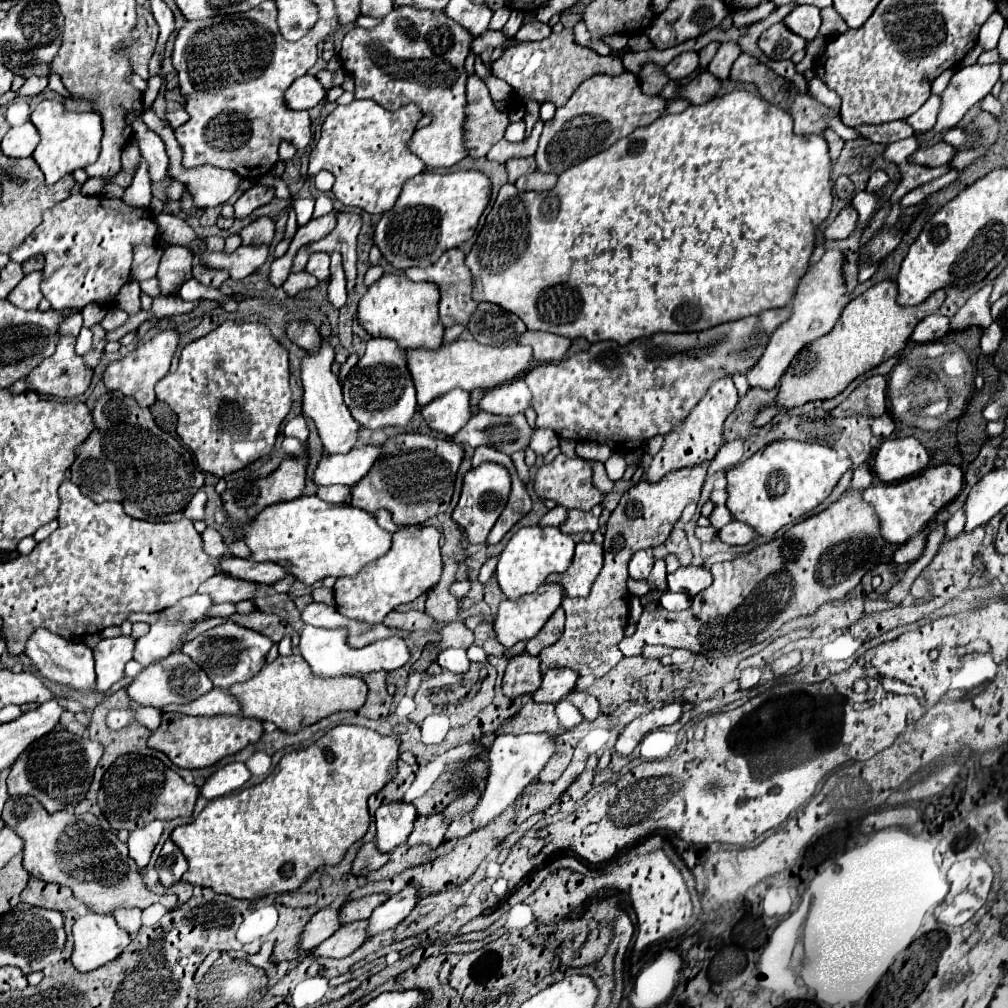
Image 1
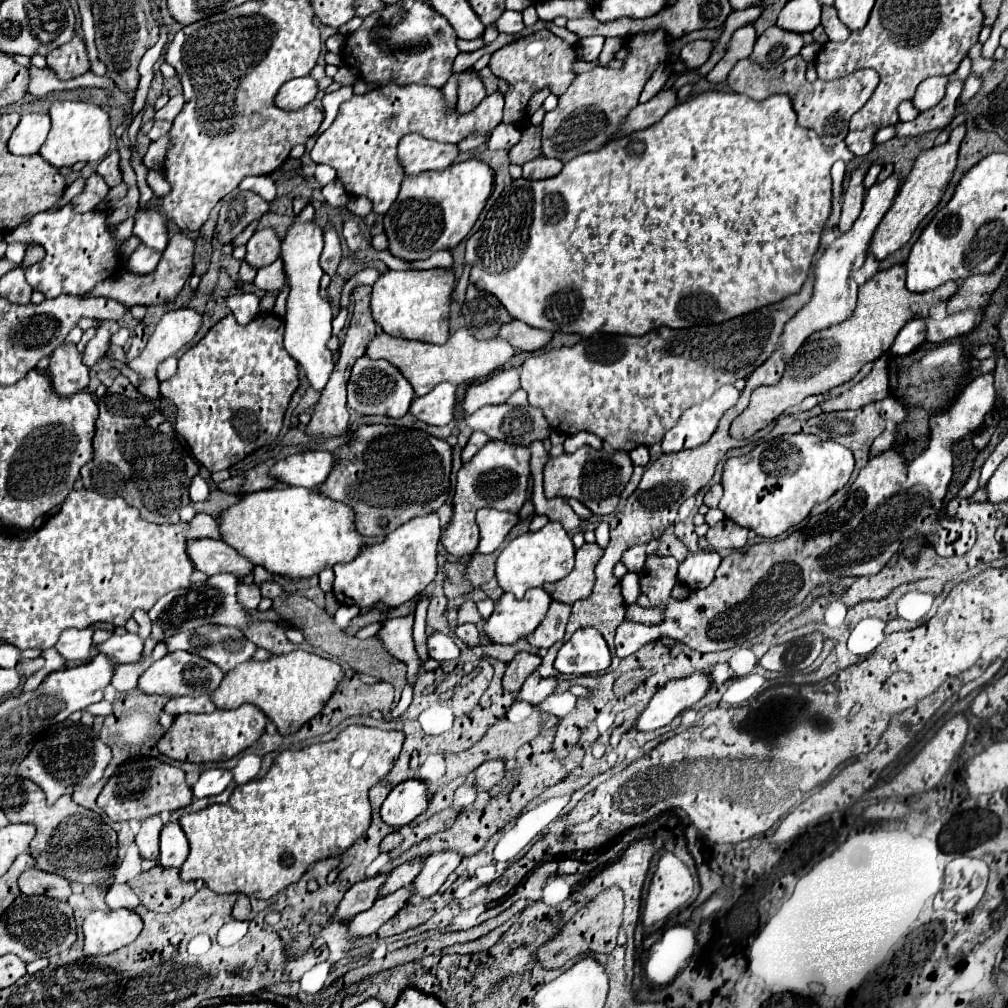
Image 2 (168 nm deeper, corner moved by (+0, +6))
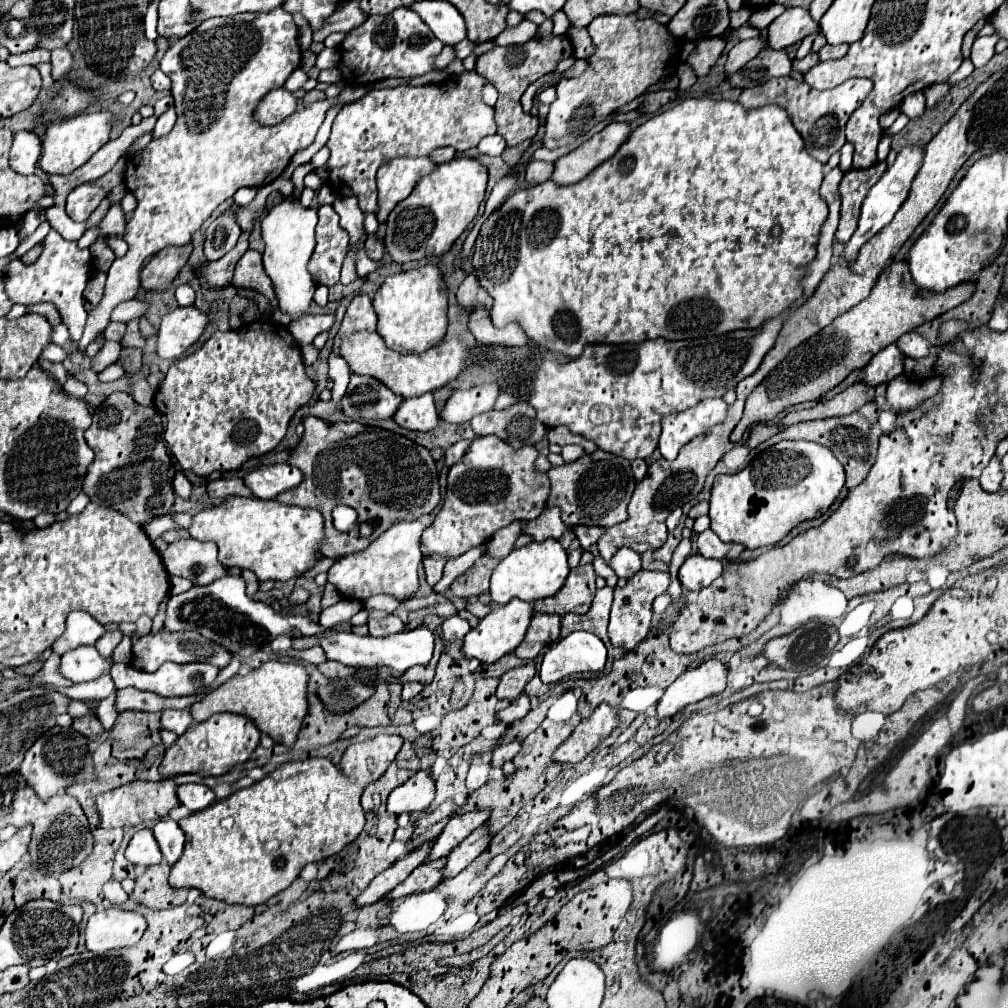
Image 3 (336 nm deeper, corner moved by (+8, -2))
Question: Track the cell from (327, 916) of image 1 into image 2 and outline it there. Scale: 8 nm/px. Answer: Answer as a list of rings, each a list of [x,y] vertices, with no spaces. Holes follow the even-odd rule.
[[[378,875],[378,877],[372,877],[372,879],[366,879],[366,881],[360,881],[356,885],[352,885],[342,901],[338,903],[334,915],[330,917],[330,921],[350,921],[356,913],[362,913],[366,909],[372,907],[372,903],[376,901],[376,895],[378,895],[378,887],[382,885],[386,877],[384,875]]]

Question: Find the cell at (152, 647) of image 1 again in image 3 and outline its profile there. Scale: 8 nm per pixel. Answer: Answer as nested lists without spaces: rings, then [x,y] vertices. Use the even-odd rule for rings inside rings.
[[[76,647],[62,655],[60,675],[74,683],[84,683],[108,673],[110,667],[112,661],[104,659],[96,647]]]

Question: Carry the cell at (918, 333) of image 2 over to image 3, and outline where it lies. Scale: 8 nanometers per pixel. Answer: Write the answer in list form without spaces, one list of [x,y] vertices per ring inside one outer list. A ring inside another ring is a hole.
[[[888,345],[884,351],[880,351],[876,357],[872,357],[872,361],[866,365],[864,375],[862,375],[862,383],[864,385],[880,385],[880,383],[888,383],[894,377],[902,375],[904,371],[904,355],[898,349],[898,345]]]

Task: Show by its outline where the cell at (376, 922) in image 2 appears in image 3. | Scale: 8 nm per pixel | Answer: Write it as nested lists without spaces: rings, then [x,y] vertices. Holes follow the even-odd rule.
[[[444,857],[436,859],[436,861],[428,861],[422,863],[418,869],[414,869],[410,873],[410,877],[406,881],[402,881],[392,893],[388,893],[388,899],[398,899],[404,895],[410,895],[414,891],[430,891],[432,887],[436,887],[440,883],[440,873],[444,869]]]

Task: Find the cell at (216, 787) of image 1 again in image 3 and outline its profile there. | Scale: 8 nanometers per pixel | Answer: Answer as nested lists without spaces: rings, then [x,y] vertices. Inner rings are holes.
[[[190,783],[190,785],[180,785],[178,791],[178,801],[188,807],[192,813],[206,809],[208,805],[212,805],[216,801],[216,795],[212,793],[212,789],[208,789],[202,783]]]

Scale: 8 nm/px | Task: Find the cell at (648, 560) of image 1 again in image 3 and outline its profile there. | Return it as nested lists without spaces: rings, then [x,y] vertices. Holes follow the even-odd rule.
[[[622,547],[616,551],[616,555],[608,563],[618,577],[630,579],[634,573],[640,571],[640,555],[628,547]]]

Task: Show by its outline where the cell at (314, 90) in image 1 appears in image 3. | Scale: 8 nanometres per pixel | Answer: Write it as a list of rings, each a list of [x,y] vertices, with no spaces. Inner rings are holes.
[[[284,87],[276,89],[276,91],[270,91],[256,107],[254,111],[254,119],[260,123],[260,125],[276,125],[280,121],[284,121],[288,115],[292,115],[296,111],[296,97],[286,91]]]

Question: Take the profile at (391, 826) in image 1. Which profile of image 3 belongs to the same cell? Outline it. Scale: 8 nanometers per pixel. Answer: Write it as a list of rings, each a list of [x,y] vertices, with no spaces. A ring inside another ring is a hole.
[[[418,771],[406,783],[396,787],[388,797],[388,813],[414,813],[430,807],[436,795],[436,781],[428,771]]]

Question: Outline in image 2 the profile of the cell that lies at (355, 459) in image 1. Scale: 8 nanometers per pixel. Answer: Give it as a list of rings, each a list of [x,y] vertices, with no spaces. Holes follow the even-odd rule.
[[[312,451],[312,453],[300,453],[300,455],[290,455],[282,461],[278,461],[272,467],[272,473],[296,487],[308,487],[316,489],[322,485],[332,469],[336,467],[336,455],[330,451]]]

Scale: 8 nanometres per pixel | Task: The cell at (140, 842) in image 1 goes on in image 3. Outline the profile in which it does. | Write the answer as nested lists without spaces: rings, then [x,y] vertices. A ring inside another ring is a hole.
[[[140,829],[126,847],[126,859],[134,865],[156,865],[162,861],[160,847],[150,829]]]

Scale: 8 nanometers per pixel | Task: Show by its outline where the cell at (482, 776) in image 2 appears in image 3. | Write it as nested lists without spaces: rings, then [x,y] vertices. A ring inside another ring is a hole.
[[[510,741],[510,743],[500,745],[498,749],[492,751],[492,765],[494,767],[502,767],[506,761],[510,761],[510,759],[516,757],[516,753],[520,751],[520,747],[522,747],[522,741]]]

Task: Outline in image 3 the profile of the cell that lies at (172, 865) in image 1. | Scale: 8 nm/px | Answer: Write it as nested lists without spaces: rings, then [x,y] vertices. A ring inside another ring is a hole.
[[[160,819],[156,825],[154,825],[154,837],[160,845],[160,851],[164,855],[164,861],[174,865],[180,855],[182,855],[182,849],[184,849],[184,843],[186,843],[186,835],[184,831],[180,829],[180,825],[172,819]]]

